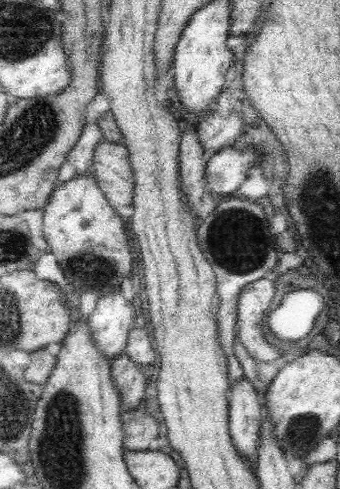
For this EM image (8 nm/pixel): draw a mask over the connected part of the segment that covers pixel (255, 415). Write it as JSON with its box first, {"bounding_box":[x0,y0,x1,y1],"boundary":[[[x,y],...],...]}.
{"bounding_box":[227,378,263,471],"boundary":[[[245,378],[229,386],[227,398],[228,433],[231,442],[254,471],[263,406],[256,396],[256,389]]]}

